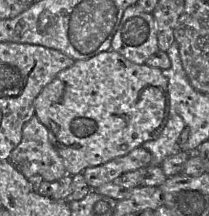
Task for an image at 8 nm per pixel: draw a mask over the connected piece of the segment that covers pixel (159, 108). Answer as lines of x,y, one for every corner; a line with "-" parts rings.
111,49
89,59
75,60
71,67
59,72
37,96
34,107
35,115
48,129
49,140
63,159
68,174
73,176
88,167
124,156
159,136
170,110
168,80
161,69
136,64

